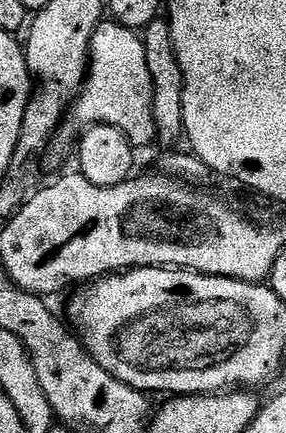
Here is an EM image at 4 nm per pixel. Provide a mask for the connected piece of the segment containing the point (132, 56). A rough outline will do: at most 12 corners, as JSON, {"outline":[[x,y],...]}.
{"outline":[[114,20],[93,32],[80,127],[156,141],[143,39]]}

